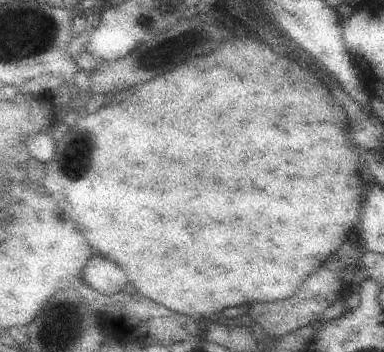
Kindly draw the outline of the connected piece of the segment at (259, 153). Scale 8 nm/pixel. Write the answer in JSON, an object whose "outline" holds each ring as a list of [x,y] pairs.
{"outline":[[[231,36],[231,38],[220,43],[213,52],[188,58],[183,64],[179,64],[177,68],[169,70],[167,74],[161,74],[161,76],[157,76],[157,78],[152,78],[143,84],[135,85],[126,91],[119,91],[113,94],[113,96],[115,96],[115,98],[113,98],[107,106],[99,108],[97,112],[86,113],[84,115],[80,114],[77,119],[77,124],[75,124],[73,128],[68,128],[64,136],[56,141],[57,152],[55,152],[55,156],[53,156],[49,162],[43,162],[43,164],[41,164],[41,166],[43,166],[42,171],[44,172],[42,185],[45,192],[47,192],[55,202],[59,202],[59,206],[61,206],[63,210],[67,210],[65,214],[67,214],[67,216],[75,222],[77,228],[83,232],[83,236],[87,238],[87,242],[89,242],[93,248],[97,248],[105,258],[111,258],[115,264],[119,264],[119,266],[127,272],[129,280],[131,280],[133,284],[137,284],[137,290],[139,290],[143,296],[155,300],[156,303],[161,302],[161,304],[168,309],[190,316],[195,320],[202,320],[202,318],[214,320],[220,318],[222,310],[231,308],[231,306],[241,306],[241,304],[253,304],[253,302],[261,301],[271,301],[272,303],[284,301],[285,299],[291,298],[291,296],[303,286],[307,278],[313,273],[316,273],[317,269],[330,256],[333,256],[333,254],[337,252],[337,249],[348,240],[348,231],[361,222],[362,206],[364,205],[368,185],[363,177],[361,177],[362,162],[360,152],[356,147],[356,140],[351,134],[349,126],[347,126],[348,114],[344,106],[338,100],[335,100],[334,96],[331,96],[329,88],[319,80],[319,76],[315,76],[315,72],[313,72],[311,67],[307,68],[307,66],[303,66],[303,64],[299,62],[299,59],[293,60],[289,55],[281,56],[276,48],[273,50],[267,42],[263,42],[263,40],[255,38],[255,36]]]}

